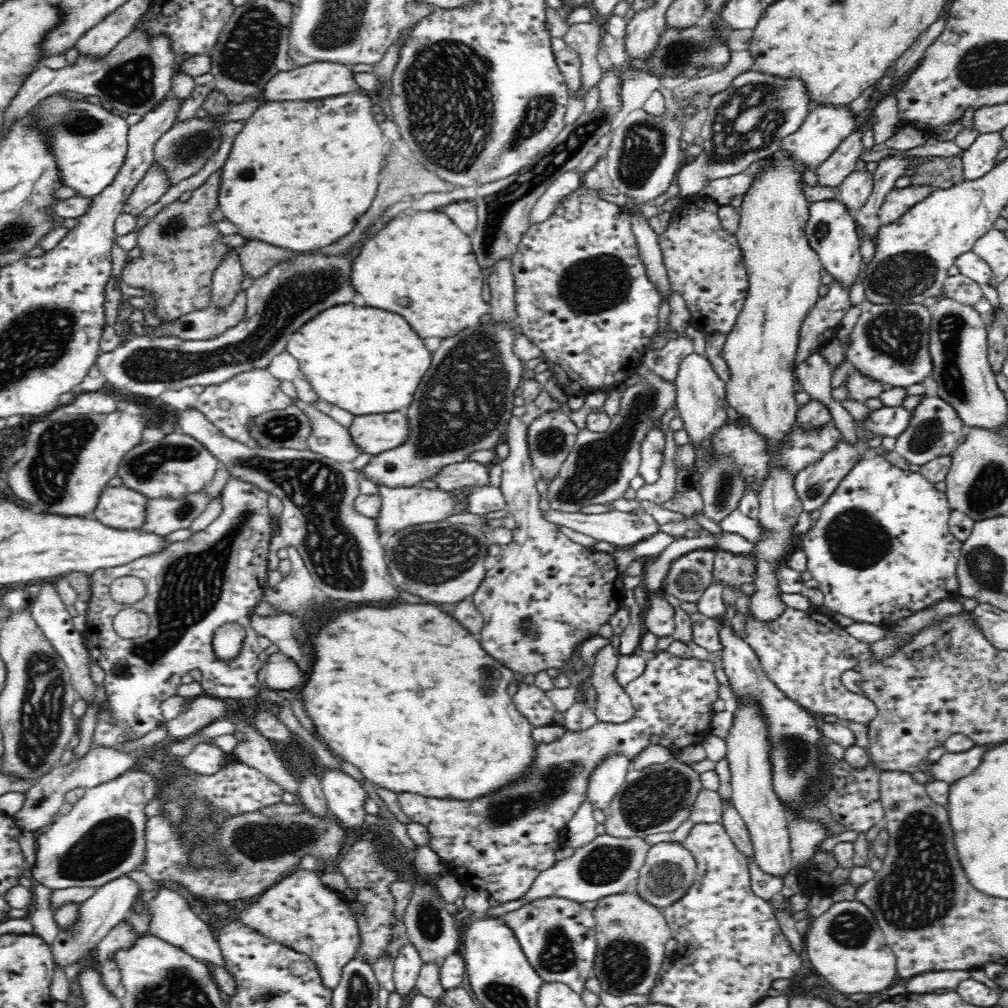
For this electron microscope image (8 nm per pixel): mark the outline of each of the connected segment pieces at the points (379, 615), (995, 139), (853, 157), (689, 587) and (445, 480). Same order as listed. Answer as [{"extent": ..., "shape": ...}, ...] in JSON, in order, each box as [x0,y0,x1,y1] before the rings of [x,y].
[{"extent":[302,601,537,800],"shape":[[[404,601],[402,606],[386,606],[382,610],[380,606],[358,606],[350,610],[342,610],[342,618],[338,622],[330,622],[322,634],[314,634],[314,638],[308,640],[314,648],[314,664],[312,674],[302,688],[302,700],[306,716],[311,720],[314,732],[318,740],[326,745],[326,749],[334,754],[341,761],[353,764],[362,772],[366,780],[378,784],[382,788],[396,792],[406,791],[418,793],[432,798],[455,798],[456,800],[472,800],[482,794],[490,794],[512,780],[526,774],[534,760],[534,746],[537,742],[532,738],[533,726],[528,719],[513,703],[513,697],[508,694],[506,688],[516,678],[509,667],[502,665],[490,656],[484,648],[478,636],[472,634],[467,628],[456,622],[456,619],[449,615],[438,603],[424,603]]]},{"extent":[960,132,1002,180],"shape":[[[999,132],[980,133],[976,141],[960,154],[963,180],[979,179],[994,167],[994,158],[1002,149]]]},{"extent":[816,128,864,186],"shape":[[[858,128],[849,134],[834,152],[816,168],[819,186],[839,186],[839,184],[856,170],[856,162],[864,150],[862,142],[864,131]]]},{"extent":[662,548,714,604],"shape":[[[702,548],[672,561],[662,585],[665,592],[682,602],[697,604],[704,590],[714,582],[714,555],[714,549]]]},{"extent":[434,461,491,492],"shape":[[[468,461],[442,467],[434,482],[436,488],[444,492],[463,486],[491,486],[488,466]]]}]

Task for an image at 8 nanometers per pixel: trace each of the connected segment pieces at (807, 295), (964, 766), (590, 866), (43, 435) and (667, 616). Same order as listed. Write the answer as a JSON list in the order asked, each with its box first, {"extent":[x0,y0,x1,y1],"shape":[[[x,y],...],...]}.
[{"extent":[722,148,823,454],"shape":[[[783,148],[764,159],[764,164],[760,166],[760,172],[753,175],[754,181],[750,184],[750,186],[748,186],[748,191],[743,196],[743,202],[740,204],[740,208],[738,209],[740,220],[737,230],[735,231],[739,246],[741,246],[741,256],[743,266],[746,270],[746,277],[749,278],[749,289],[746,290],[745,303],[735,320],[733,329],[727,334],[727,337],[725,338],[725,345],[722,349],[723,360],[727,362],[727,366],[729,366],[731,372],[731,377],[726,380],[726,399],[730,404],[730,407],[738,411],[744,421],[750,424],[753,431],[757,432],[757,434],[759,434],[759,436],[767,442],[766,450],[769,450],[769,454],[778,454],[778,450],[781,450],[783,444],[786,444],[786,442],[790,440],[791,430],[795,429],[795,423],[797,422],[796,416],[798,414],[799,406],[797,406],[795,402],[797,388],[794,386],[793,365],[794,356],[796,356],[798,348],[798,334],[804,319],[810,312],[810,309],[813,308],[816,301],[820,298],[818,290],[820,290],[820,271],[823,269],[823,266],[820,257],[816,254],[816,251],[812,250],[807,236],[805,235],[805,228],[809,218],[810,204],[810,201],[806,199],[806,193],[804,193],[803,189],[803,186],[806,185],[803,176],[807,170],[810,170],[810,168],[807,168],[807,164],[803,164],[803,162],[799,162],[799,160],[795,160],[795,158],[791,158],[791,152],[783,150]]]},{"extent":[930,746,986,785],"shape":[[[973,746],[970,750],[958,753],[944,751],[937,761],[931,763],[930,774],[935,781],[950,785],[964,778],[966,774],[972,774],[986,752],[986,748],[980,748],[980,746]]]},{"extent":[522,834,650,906],"shape":[[[608,834],[597,836],[591,843],[575,850],[573,856],[557,861],[552,868],[542,871],[534,885],[522,896],[525,906],[548,897],[567,898],[584,903],[600,901],[612,894],[624,893],[628,886],[637,883],[639,870],[650,848],[644,839],[612,837]]]},{"extent":[8,409,148,517],"shape":[[[60,409],[48,420],[30,426],[26,456],[12,464],[8,482],[12,492],[34,512],[62,517],[84,516],[98,504],[106,482],[117,476],[125,454],[143,443],[148,416],[114,410],[109,414],[63,415]]]},{"extent":[643,597,675,638],"shape":[[[663,597],[649,600],[647,609],[643,615],[643,626],[648,632],[652,632],[658,638],[673,636],[675,631],[674,607]]]}]

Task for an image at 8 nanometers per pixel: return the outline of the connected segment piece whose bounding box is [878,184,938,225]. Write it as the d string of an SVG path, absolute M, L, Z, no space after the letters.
M914 184L906 188L894 187L879 208L880 224L889 225L896 222L907 210L922 202L922 199L928 198L930 194L934 194L936 190L938 188L929 184Z

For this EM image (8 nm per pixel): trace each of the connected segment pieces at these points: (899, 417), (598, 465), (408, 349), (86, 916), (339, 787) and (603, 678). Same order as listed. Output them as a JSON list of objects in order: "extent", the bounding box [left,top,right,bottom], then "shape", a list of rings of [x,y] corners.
[{"extent":[862,406,914,438],"shape":[[[903,406],[883,407],[882,410],[872,412],[872,418],[866,420],[862,426],[864,430],[874,432],[878,436],[897,438],[902,432],[906,432],[907,426],[912,422],[912,416],[914,416],[914,410],[907,410]]]},{"extent":[547,366,676,513],"shape":[[[646,366],[637,367],[637,373],[643,380],[625,389],[620,412],[611,420],[608,432],[596,434],[587,429],[579,430],[566,462],[549,484],[547,497],[552,509],[580,513],[585,506],[609,503],[622,498],[630,481],[638,476],[642,442],[657,418],[661,418],[668,408],[676,406],[676,389],[675,383],[662,381]]]},{"extent":[287,304,432,416],"shape":[[[354,304],[324,310],[294,332],[287,346],[320,398],[358,416],[398,412],[410,406],[432,360],[422,338],[402,316]]]},{"extent":[51,876,141,969],"shape":[[[126,876],[116,878],[98,888],[91,898],[80,904],[78,922],[66,929],[59,928],[59,934],[51,945],[55,965],[62,969],[66,968],[68,965],[81,961],[88,952],[96,950],[100,942],[110,934],[114,925],[128,918],[128,914],[134,910],[134,904],[141,894],[139,885]]]},{"extent":[319,769,370,831],"shape":[[[325,769],[319,777],[330,812],[338,817],[338,823],[350,831],[364,828],[367,814],[364,804],[370,798],[368,791],[344,772]]]},{"extent":[591,642,635,724],"shape":[[[602,642],[602,650],[596,653],[594,672],[591,676],[591,686],[594,689],[594,705],[592,706],[597,716],[597,720],[604,723],[620,724],[628,722],[634,716],[635,708],[631,698],[626,694],[625,687],[620,686],[616,681],[616,667],[619,661],[619,654],[609,642]]]}]

